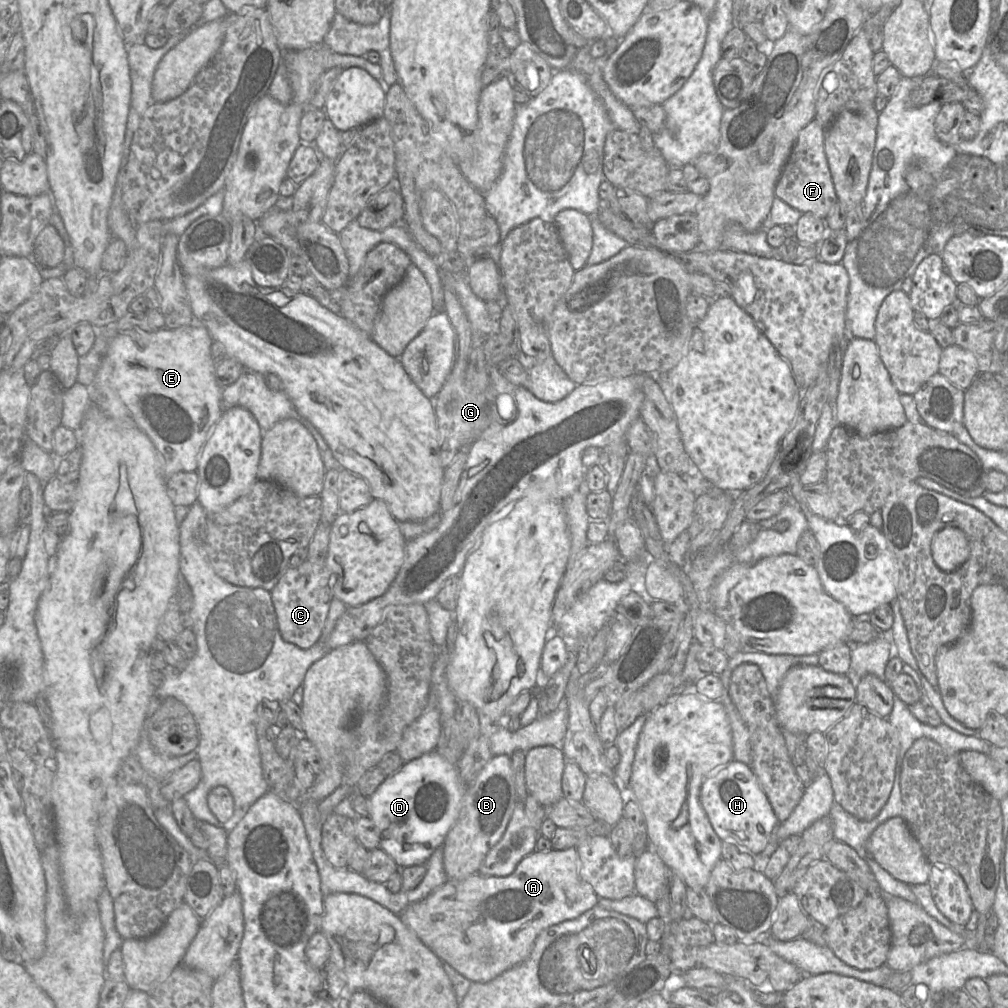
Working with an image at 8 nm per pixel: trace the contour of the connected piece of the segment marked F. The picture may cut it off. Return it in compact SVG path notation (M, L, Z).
M815 119L800 132L775 186L775 196L801 213L825 219L838 202L825 154L825 130Z

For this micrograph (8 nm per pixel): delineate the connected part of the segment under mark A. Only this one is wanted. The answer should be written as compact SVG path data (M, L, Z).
M569 848L560 851L552 850L549 852L538 852L535 850L530 855L524 857L518 863L514 872L508 876L484 876L480 873L475 873L460 880L447 880L444 884L431 892L424 899L410 904L399 915L399 917L404 922L404 924L417 935L419 939L437 955L441 961L447 962L459 974L471 982L486 983L496 978L504 971L525 961L532 951L537 936L544 929L565 920L579 917L587 910L597 906L599 899L600 898L595 894L592 886L588 882L582 881L579 876L579 857L576 848Z

